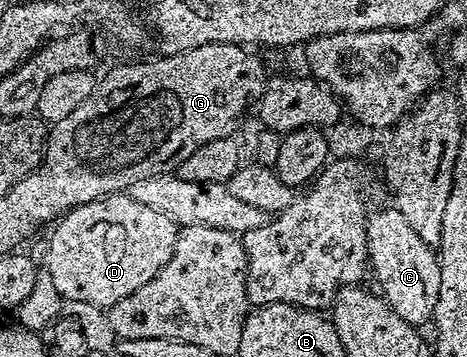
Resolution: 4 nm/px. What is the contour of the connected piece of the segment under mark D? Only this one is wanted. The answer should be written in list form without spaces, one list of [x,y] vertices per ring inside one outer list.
[[[115,194],[71,208],[52,231],[44,271],[52,276],[63,301],[88,302],[109,310],[168,266],[180,228],[168,214],[144,206],[128,194]]]

